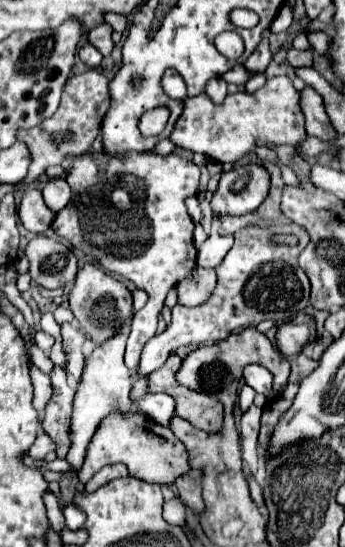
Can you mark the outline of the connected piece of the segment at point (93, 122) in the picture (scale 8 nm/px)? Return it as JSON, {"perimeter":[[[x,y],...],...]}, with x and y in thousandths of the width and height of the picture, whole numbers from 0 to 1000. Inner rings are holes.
{"perimeter":[[[258,126],[241,137],[206,141],[188,152],[188,170],[183,170],[183,181],[177,181],[165,207],[154,207],[154,214],[142,214],[142,221],[125,221],[113,232],[96,232],[72,243],[49,243],[49,254],[78,261],[90,287],[96,287],[96,298],[84,305],[84,320],[67,335],[90,335],[113,320],[125,320],[136,305],[171,302],[194,287],[217,287],[217,283],[258,276],[264,261],[275,258],[275,250],[287,243],[293,221],[316,199],[310,155],[316,155],[316,144],[275,126]]]}

